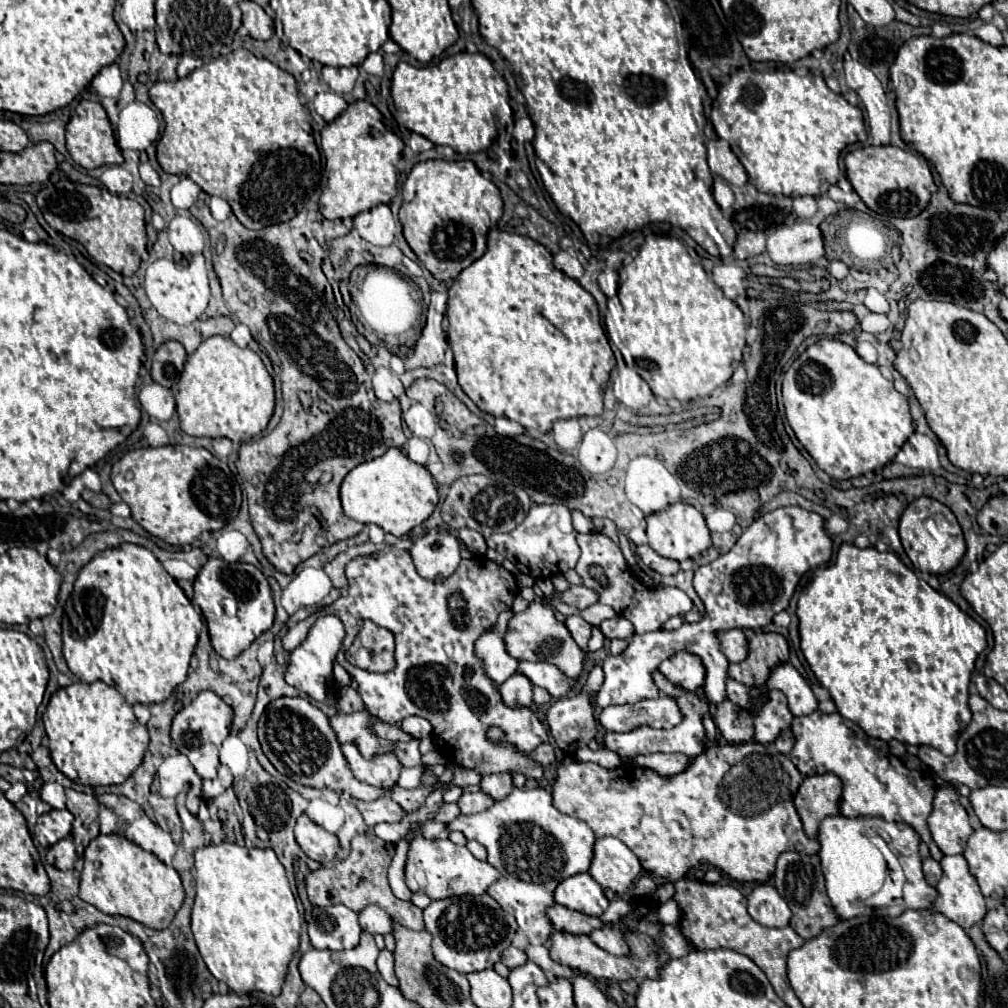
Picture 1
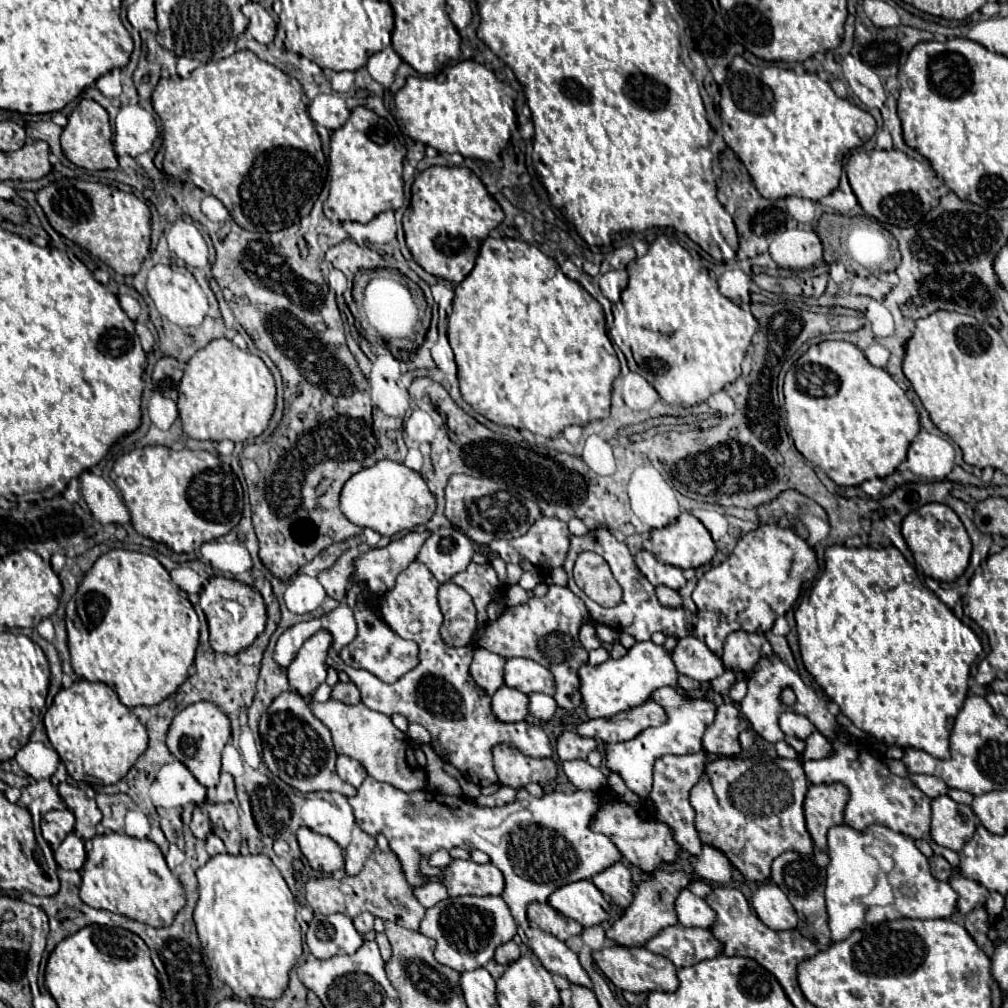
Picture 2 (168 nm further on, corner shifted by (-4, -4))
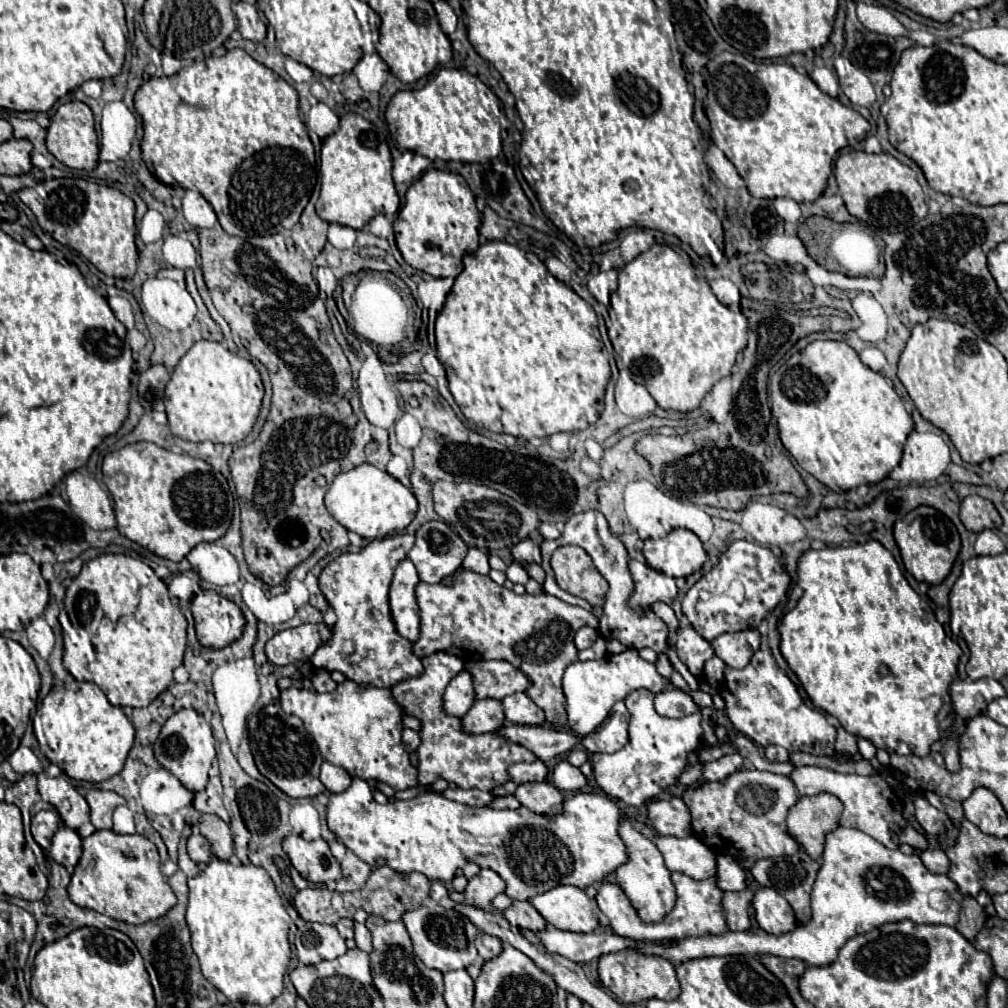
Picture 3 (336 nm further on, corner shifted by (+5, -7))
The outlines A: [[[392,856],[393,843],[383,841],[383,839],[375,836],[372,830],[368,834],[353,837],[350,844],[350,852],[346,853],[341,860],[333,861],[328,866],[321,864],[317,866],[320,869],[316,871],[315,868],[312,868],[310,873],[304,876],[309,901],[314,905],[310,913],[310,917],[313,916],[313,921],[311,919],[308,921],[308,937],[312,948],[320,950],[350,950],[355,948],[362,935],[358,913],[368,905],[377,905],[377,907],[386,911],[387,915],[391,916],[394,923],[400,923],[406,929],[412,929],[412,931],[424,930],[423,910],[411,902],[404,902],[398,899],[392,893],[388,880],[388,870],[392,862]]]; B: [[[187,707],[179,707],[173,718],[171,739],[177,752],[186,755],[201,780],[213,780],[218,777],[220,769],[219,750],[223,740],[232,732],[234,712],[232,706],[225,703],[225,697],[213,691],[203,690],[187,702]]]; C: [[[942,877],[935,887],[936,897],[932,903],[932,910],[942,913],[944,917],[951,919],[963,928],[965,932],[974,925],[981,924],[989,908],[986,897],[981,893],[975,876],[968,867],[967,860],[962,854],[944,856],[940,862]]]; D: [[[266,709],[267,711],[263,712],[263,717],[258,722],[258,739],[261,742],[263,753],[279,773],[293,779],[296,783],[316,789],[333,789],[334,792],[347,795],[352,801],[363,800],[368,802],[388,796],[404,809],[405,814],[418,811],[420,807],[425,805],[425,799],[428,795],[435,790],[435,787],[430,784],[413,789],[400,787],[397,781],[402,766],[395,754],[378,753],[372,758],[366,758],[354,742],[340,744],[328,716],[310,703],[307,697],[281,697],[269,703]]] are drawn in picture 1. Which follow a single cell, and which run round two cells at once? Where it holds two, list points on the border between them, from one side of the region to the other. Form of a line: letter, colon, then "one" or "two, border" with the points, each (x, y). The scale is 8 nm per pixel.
A: two, border (314, 906), (341, 903), (357, 913)
B: one
C: one
D: two, border (341, 744), (340, 750), (346, 758), (350, 770), (359, 780), (384, 787), (396, 784)

